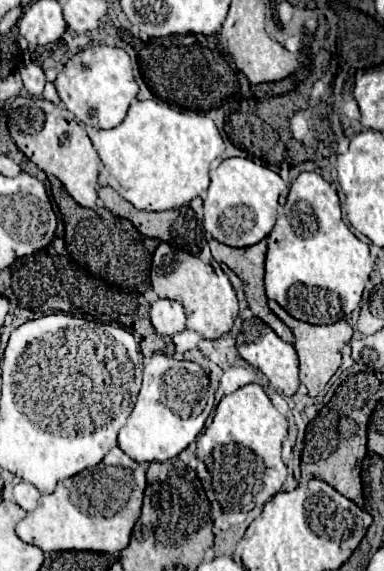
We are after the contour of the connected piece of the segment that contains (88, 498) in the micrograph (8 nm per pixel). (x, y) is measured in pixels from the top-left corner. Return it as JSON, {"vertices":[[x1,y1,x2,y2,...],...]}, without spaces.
{"vertices":[[116,446,100,464,58,482,52,494,42,496,38,508,16,524,16,534,20,540,38,546,44,552,92,550,120,554,120,550,128,546,132,528,140,516,144,488,146,468]]}

